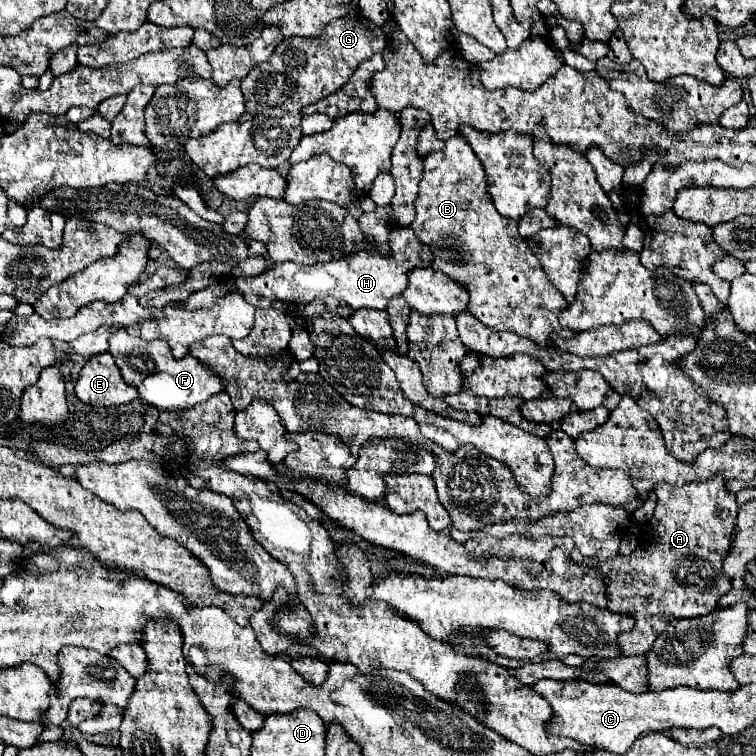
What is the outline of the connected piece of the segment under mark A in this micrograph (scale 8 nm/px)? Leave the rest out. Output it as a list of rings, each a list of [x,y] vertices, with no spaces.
[[[715,475],[707,481],[687,483],[683,487],[657,483],[653,489],[657,495],[657,507],[653,521],[647,531],[639,537],[637,549],[631,555],[617,555],[611,561],[599,563],[599,571],[607,585],[607,609],[629,615],[635,621],[635,627],[627,633],[621,633],[621,655],[645,655],[655,643],[657,635],[665,631],[667,623],[673,619],[691,619],[697,615],[707,615],[715,609],[719,597],[731,589],[729,577],[723,573],[723,559],[733,543],[733,527],[737,521],[737,503],[735,495],[725,489],[723,477]]]

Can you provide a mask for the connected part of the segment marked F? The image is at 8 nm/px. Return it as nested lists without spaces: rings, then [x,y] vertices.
[[[115,329],[109,335],[109,353],[113,355],[117,367],[121,369],[123,379],[131,385],[137,385],[139,399],[145,405],[155,407],[159,411],[189,409],[197,403],[207,401],[211,395],[223,391],[223,383],[219,375],[203,367],[191,355],[185,355],[183,359],[175,359],[169,351],[169,345],[161,339],[147,343],[139,335],[133,335],[125,329]]]

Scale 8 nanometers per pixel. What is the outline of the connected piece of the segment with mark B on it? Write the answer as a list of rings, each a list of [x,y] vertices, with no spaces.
[[[455,135],[453,139],[445,141],[445,147],[437,153],[431,153],[423,159],[423,179],[419,183],[419,197],[415,201],[415,221],[411,223],[411,229],[415,231],[417,239],[433,251],[433,269],[443,271],[453,281],[461,283],[465,291],[469,293],[469,305],[467,311],[479,319],[483,325],[497,329],[497,331],[513,331],[521,337],[527,337],[535,341],[539,347],[553,347],[553,337],[571,339],[577,335],[575,331],[569,331],[567,327],[559,325],[561,309],[567,307],[567,301],[561,297],[561,293],[549,283],[545,277],[537,257],[527,247],[525,239],[517,233],[517,221],[505,219],[497,213],[493,207],[493,201],[489,197],[489,181],[485,181],[485,169],[481,167],[481,161],[473,153],[467,141],[463,137]]]

